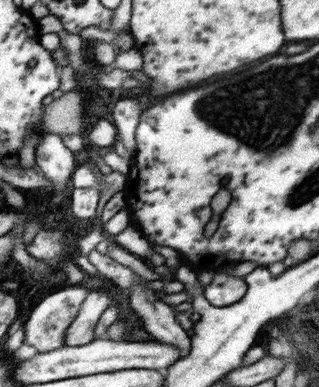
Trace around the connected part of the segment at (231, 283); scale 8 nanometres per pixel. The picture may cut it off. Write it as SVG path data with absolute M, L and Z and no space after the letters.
M216 272L211 281L203 288L202 293L211 306L229 306L237 302L246 291L243 278Z

